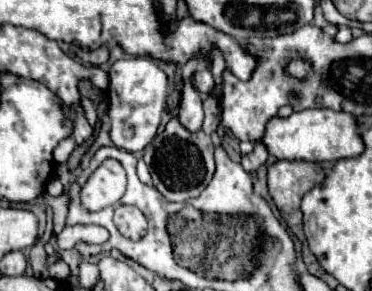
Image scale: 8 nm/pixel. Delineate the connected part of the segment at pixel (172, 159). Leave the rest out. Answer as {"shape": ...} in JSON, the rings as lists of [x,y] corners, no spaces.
{"shape":[[[172,118],[164,132],[144,148],[144,162],[152,174],[154,188],[170,202],[186,202],[196,198],[212,180],[214,174],[214,144],[208,134],[188,132],[178,118]]]}

